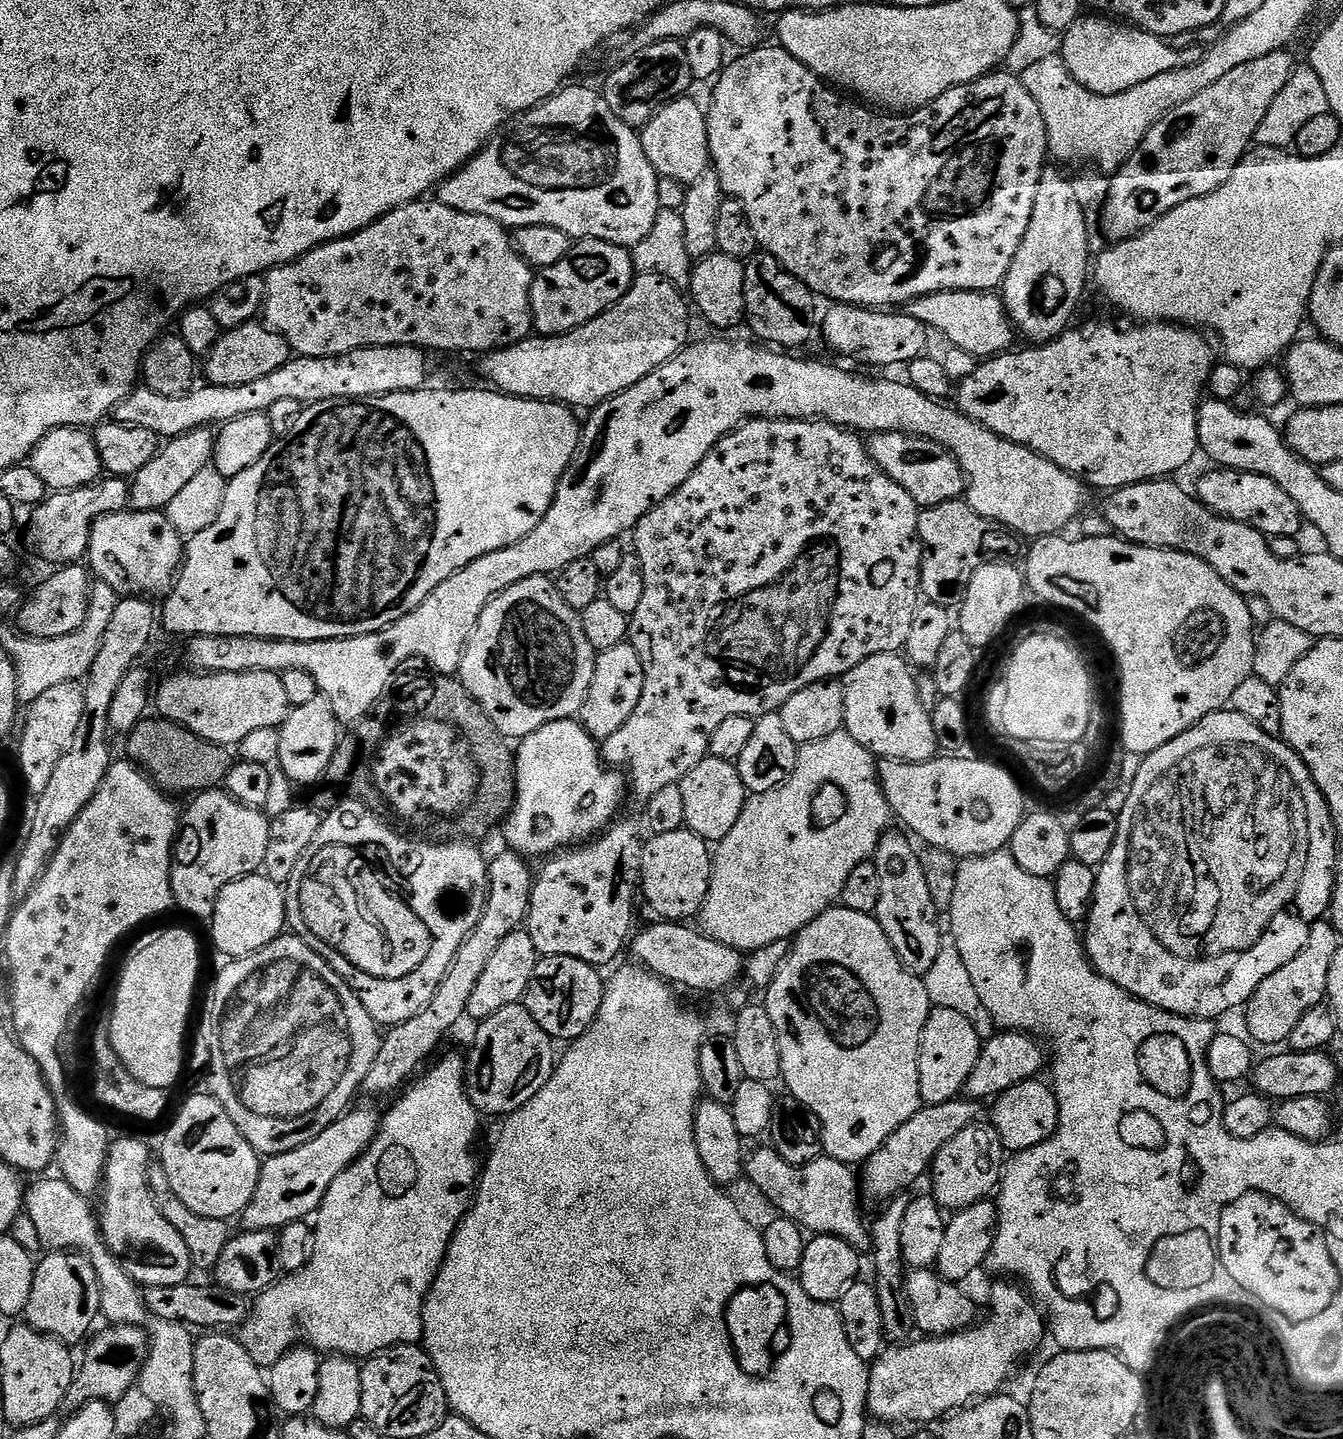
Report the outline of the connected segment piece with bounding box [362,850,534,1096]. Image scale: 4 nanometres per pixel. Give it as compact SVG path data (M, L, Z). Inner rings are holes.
M504 850L496 861L493 859L489 863L488 897L478 926L458 950L446 978L428 1005L414 1018L389 1027L383 1033L378 1058L374 1058L374 1066L370 1066L370 1074L366 1074L364 1079L363 1095L388 1096L391 1092L399 1093L425 1067L424 1060L431 1061L437 1055L436 1047L443 1042L444 1035L460 1019L468 1016L470 994L474 994L474 986L478 986L478 978L482 978L490 958L494 958L506 934L517 931L528 919L534 883L534 872L528 869L528 864L525 857L511 850Z

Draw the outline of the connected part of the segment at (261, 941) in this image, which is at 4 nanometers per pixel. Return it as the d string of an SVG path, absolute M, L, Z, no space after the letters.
M263 874L243 876L241 880L230 882L216 895L216 905L212 911L210 927L212 927L212 944L224 955L224 958L249 956L274 942L285 931L288 911L284 901L285 889L275 884Z

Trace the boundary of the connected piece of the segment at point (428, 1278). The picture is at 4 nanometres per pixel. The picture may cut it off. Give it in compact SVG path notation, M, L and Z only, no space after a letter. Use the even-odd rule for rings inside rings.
M456 1052L450 1053L449 1056L442 1056L431 1065L431 1067L433 1066L432 1069L429 1067L419 1079L409 1083L403 1089L402 1095L399 1097L401 1100L389 1112L383 1113L380 1131L372 1139L371 1146L345 1172L338 1174L338 1178L334 1178L334 1182L330 1182L330 1190L326 1190L319 1208L314 1213L312 1251L308 1257L307 1266L302 1270L285 1275L277 1280L271 1288L267 1288L266 1291L255 1297L256 1304L254 1300L248 1317L238 1328L240 1344L250 1354L252 1360L270 1366L274 1362L278 1362L278 1358L282 1358L282 1354L286 1354L291 1348L295 1348L299 1344L314 1348L321 1354L367 1358L376 1356L379 1352L384 1352L388 1348L396 1348L399 1344L419 1345L423 1341L424 1300L440 1272L440 1267L446 1258L448 1247L454 1238L457 1226L464 1221L464 1215L472 1207L476 1195L476 1186L481 1174L478 1164L476 1168L475 1152L476 1135L480 1132L482 1116L481 1113L477 1112L476 1107L472 1105L468 1097L466 1060L463 1055L459 1056Z

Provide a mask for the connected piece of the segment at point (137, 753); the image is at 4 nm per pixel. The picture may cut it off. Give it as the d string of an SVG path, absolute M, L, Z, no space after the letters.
M156 716L145 717L132 732L127 733L125 755L139 767L145 768L152 782L161 791L174 796L217 789L234 763L225 745L211 743L180 724Z

